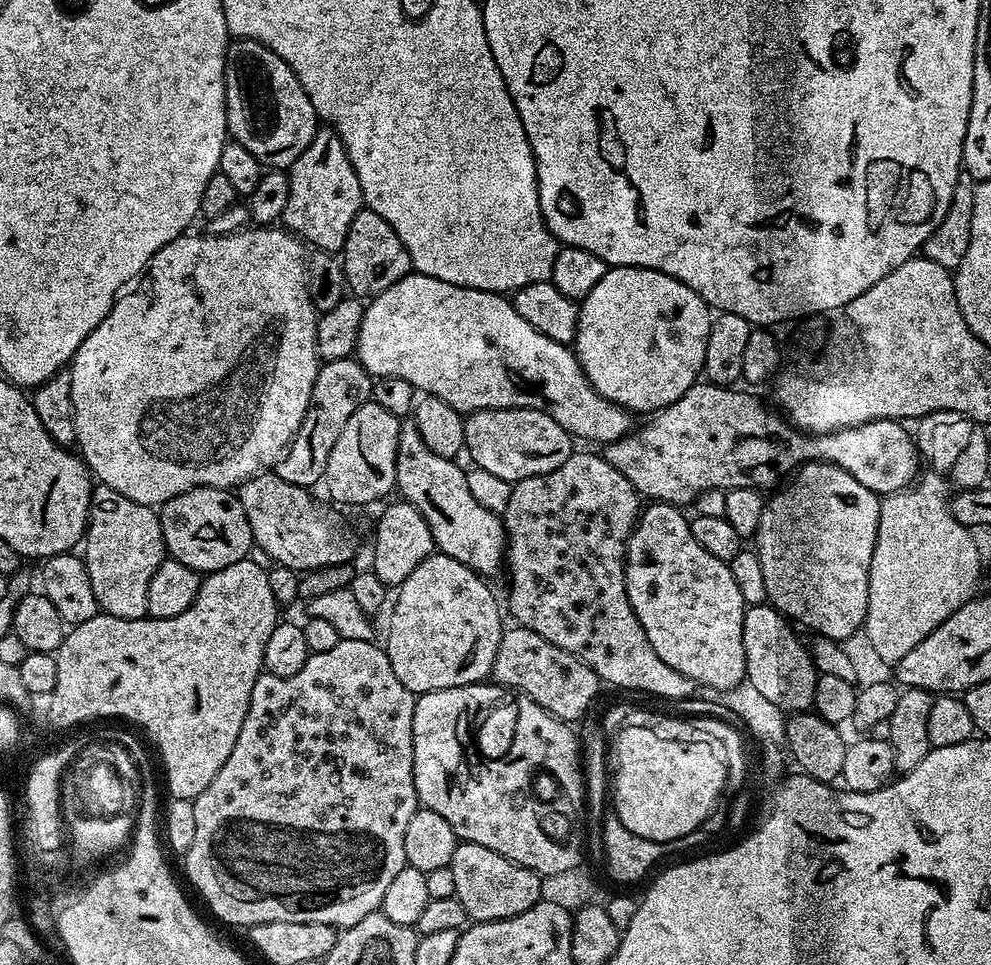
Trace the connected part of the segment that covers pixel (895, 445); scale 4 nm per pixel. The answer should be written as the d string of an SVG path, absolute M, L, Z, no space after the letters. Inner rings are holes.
M697 382L669 408L661 408L655 413L649 419L652 420L649 424L644 424L641 428L639 425L627 436L607 445L602 455L610 462L610 466L614 466L614 470L618 470L618 474L624 475L626 482L630 482L630 486L634 486L641 497L652 502L677 506L691 505L703 492L715 488L775 489L775 484L780 479L783 481L791 477L801 466L813 462L833 464L846 470L846 474L858 478L858 482L862 482L866 490L881 498L908 487L921 471L922 457L913 433L909 429L907 432L904 429L907 427L899 420L875 420L857 428L809 434L793 428L779 411L768 412L767 406L758 397L751 396L748 392L736 391L740 390L732 386Z

